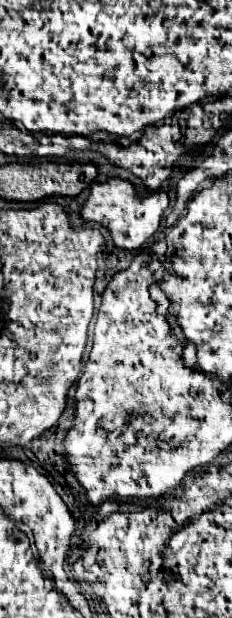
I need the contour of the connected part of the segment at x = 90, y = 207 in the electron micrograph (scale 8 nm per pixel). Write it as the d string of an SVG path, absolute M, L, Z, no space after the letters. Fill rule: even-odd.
M109 179L107 183L93 185L87 201L81 207L81 219L83 221L93 221L105 227L111 233L113 245L125 251L137 251L143 247L143 243L150 239L157 231L160 220L169 206L168 194L164 191L143 196L133 184L121 179ZM121 207L121 211L119 211Z

